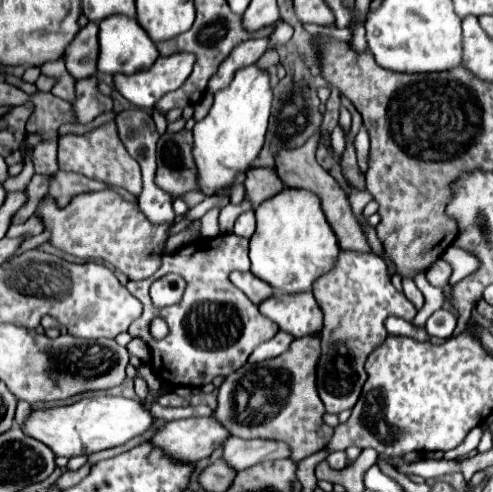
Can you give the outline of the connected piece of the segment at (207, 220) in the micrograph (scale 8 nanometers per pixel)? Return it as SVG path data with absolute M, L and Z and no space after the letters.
M212 208L212 210L208 210L202 218L200 218L200 222L202 222L202 236L206 236L206 238L214 238L214 236L218 236L220 232L218 232L218 208Z

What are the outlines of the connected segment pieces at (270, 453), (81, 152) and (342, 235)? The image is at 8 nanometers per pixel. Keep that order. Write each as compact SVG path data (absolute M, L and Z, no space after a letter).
M236 436L224 442L224 460L236 472L266 460L282 460L282 458L290 458L290 446L286 442L262 440L262 438L244 440Z
M114 120L108 124L102 124L86 134L66 134L60 136L60 144L58 144L58 168L60 170L68 170L68 172L76 172L82 174L86 178L94 178L118 188L124 188L128 192L132 192L134 196L138 196L142 192L142 176L140 176L140 166L138 162L126 152L124 144L118 138L116 132L116 124Z
M321 132L317 133L312 140L308 140L304 146L300 148L294 148L294 150L280 150L276 154L276 172L278 176L282 178L284 186L288 188L304 188L304 190L310 190L314 192L320 200L322 200L322 210L326 214L326 220L328 224L332 226L336 238L338 238L338 246L342 250L354 250L354 252L372 252L360 224L356 222L352 210L350 210L350 202L344 194L344 190L338 186L338 182L316 162L314 158L314 152L316 152L316 144L318 144L318 138L321 138Z

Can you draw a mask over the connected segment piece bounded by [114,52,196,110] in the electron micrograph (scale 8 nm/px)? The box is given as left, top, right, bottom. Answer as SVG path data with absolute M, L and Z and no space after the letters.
M188 52L160 56L150 70L132 76L114 74L114 86L126 100L150 110L164 94L182 86L192 72L194 60L196 58Z

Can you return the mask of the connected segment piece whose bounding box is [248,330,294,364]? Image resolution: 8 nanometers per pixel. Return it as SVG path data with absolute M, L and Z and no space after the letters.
M278 332L272 340L268 340L266 344L262 342L252 354L250 354L250 364L256 364L256 362L260 362L260 360L266 360L266 358L274 358L274 356L280 356L282 352L286 352L288 350L288 346L292 344L292 340L294 340L294 336L292 334L288 334L288 332Z

